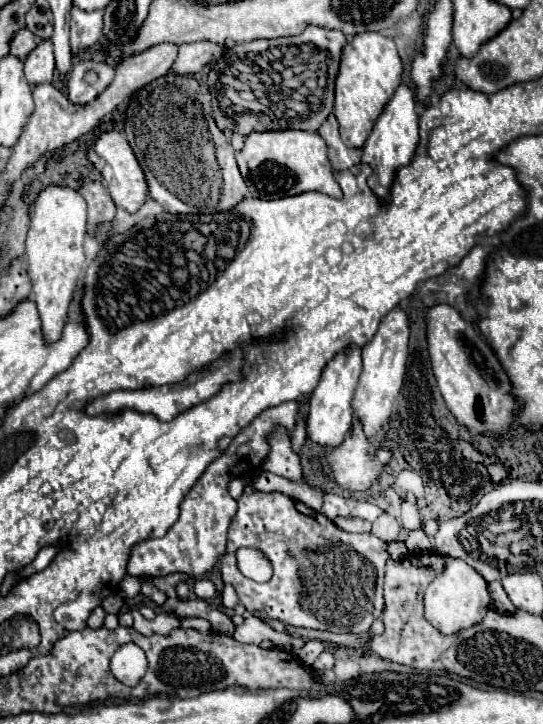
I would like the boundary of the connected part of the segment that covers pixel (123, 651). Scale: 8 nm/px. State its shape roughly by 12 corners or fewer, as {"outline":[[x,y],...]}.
{"outline":[[126,643],[114,653],[110,669],[134,687],[144,677],[144,651]]}

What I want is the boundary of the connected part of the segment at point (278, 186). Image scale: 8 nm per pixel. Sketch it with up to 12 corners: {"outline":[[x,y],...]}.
{"outline":[[252,133],[236,155],[250,197],[342,197],[326,143]]}

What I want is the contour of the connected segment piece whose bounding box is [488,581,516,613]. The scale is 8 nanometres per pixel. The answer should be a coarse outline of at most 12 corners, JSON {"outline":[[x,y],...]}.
{"outline":[[500,581],[488,585],[490,599],[500,613],[516,613]]}

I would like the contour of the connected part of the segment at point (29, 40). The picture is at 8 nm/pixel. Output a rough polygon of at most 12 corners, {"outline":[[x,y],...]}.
{"outline":[[28,29],[10,43],[10,55],[24,61],[40,43]]}

